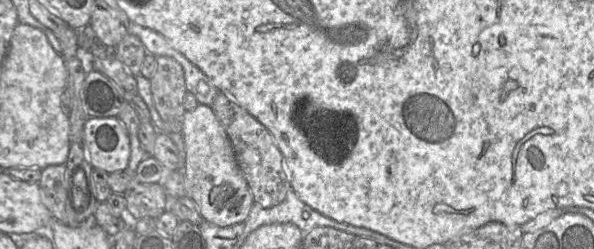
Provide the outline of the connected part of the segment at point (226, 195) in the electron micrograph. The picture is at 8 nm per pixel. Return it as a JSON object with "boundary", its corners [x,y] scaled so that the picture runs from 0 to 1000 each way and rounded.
{"boundary":[[[335,414],[323,446],[311,446],[308,470],[315,783],[327,803],[343,884],[372,912],[412,892],[429,807],[364,450],[357,426]]]}

